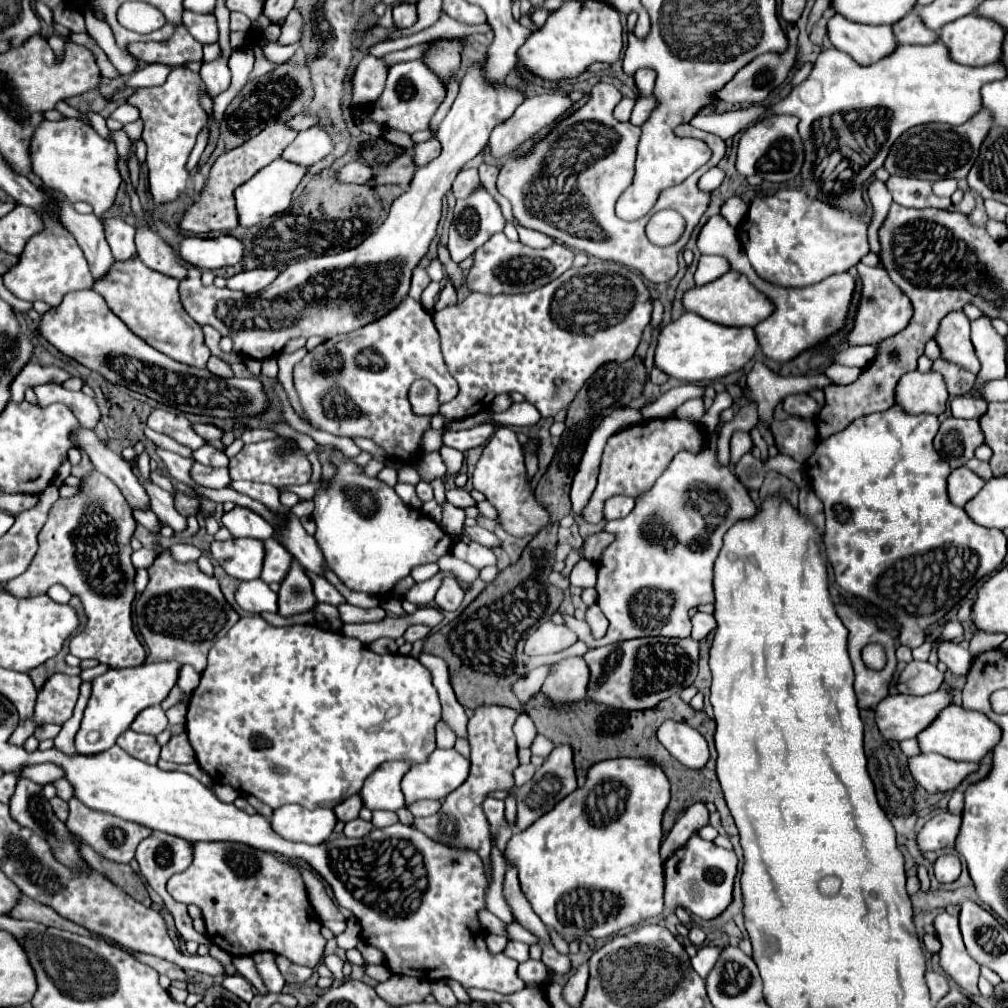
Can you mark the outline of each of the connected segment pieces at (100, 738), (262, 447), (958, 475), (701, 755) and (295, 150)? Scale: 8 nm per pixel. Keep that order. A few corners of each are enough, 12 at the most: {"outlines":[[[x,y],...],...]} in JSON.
{"outlines":[[[177,661],[109,669],[75,735],[81,755],[111,749],[179,679]],[[285,439],[245,445],[231,477],[301,485],[311,479],[307,455],[281,455]],[[967,467],[953,469],[949,499],[965,507],[985,485]],[[667,719],[657,739],[685,767],[709,761],[705,737],[687,723]],[[323,127],[299,131],[283,151],[287,161],[313,165],[333,153]]]}

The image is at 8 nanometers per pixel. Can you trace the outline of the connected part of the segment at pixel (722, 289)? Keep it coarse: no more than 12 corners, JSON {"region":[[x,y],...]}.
{"region":[[729,271],[689,289],[683,305],[709,321],[755,327],[775,311]]}

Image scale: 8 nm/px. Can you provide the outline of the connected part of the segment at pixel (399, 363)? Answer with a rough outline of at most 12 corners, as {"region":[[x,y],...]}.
{"region":[[395,313],[295,367],[315,429],[417,457],[429,419],[407,399],[459,393],[433,317]]}

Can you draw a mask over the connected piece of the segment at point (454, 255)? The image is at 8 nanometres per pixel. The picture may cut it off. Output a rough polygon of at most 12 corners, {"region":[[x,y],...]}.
{"region":[[483,187],[457,199],[449,227],[451,259],[471,257],[505,229]]}

